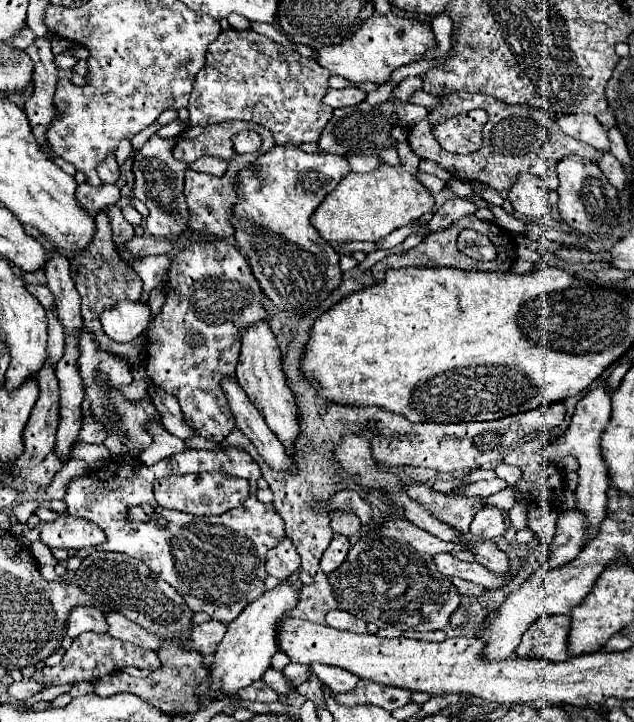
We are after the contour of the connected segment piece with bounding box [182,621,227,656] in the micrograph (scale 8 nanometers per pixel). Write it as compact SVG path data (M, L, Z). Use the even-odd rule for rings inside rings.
M208 621L208 623L202 623L202 625L192 625L192 643L194 645L188 645L186 647L186 641L182 643L184 649L190 649L197 651L202 655L210 655L212 651L216 651L216 645L220 643L227 631L227 626L224 623L218 623L218 621Z

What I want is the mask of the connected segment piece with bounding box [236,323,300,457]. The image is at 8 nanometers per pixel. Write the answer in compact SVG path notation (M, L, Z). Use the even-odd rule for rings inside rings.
M256 323L254 327L248 327L242 333L242 351L240 351L240 361L236 367L236 379L248 399L252 399L252 405L262 413L266 425L276 433L280 443L286 447L288 455L294 455L294 443L298 437L298 409L294 403L294 395L286 385L284 373L282 373L282 363L280 363L280 351L276 337L270 329L268 323Z

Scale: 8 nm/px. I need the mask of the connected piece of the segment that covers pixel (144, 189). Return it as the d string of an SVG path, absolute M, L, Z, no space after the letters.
M152 135L148 143L134 153L134 195L146 203L150 215L146 217L146 229L154 237L182 237L186 231L186 217L188 217L188 207L184 199L184 171L188 169L188 163L176 161L172 157L172 145L168 139L160 135Z

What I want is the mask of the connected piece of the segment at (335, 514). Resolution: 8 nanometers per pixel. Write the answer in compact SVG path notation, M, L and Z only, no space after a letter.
M332 511L330 513L332 519L332 529L338 535L346 535L350 539L356 539L360 533L360 519L356 519L356 515L352 513L340 513L340 511Z

